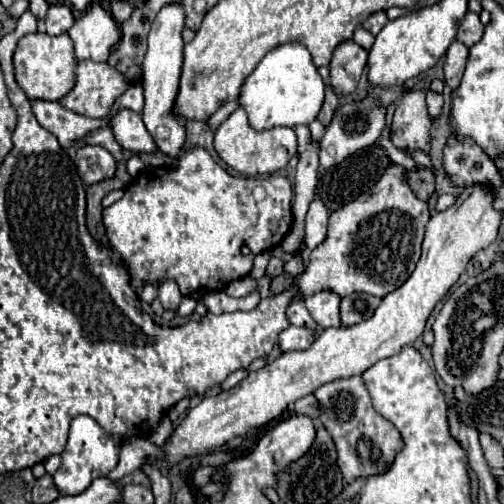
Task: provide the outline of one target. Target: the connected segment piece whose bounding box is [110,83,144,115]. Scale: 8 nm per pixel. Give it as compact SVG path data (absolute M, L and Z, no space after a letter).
M142 83L130 85L130 87L128 87L128 89L126 89L118 99L116 99L114 109L110 111L110 115L112 115L112 113L116 113L116 111L118 111L118 109L122 109L122 107L132 109L132 111L136 111L136 113L140 113L142 103L144 103L144 97L142 97Z

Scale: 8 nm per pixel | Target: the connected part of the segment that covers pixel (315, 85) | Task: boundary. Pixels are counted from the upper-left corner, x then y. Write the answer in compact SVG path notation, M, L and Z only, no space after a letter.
M284 43L272 49L244 81L240 91L240 107L246 109L254 129L310 125L324 101L324 81L312 61L310 51L302 43Z

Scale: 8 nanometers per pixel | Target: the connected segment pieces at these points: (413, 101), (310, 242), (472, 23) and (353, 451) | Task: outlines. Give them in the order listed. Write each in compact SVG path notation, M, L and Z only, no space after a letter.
M408 91L396 105L392 117L392 143L402 151L430 153L430 117L426 111L426 91Z
M316 191L316 197L310 203L308 213L306 213L306 237L304 237L304 243L306 243L308 249L316 249L320 243L324 243L328 217L330 217L330 213L328 213L324 201L322 201L322 195L320 195L320 191Z
M468 11L466 17L464 17L464 21L458 27L456 39L460 43L464 43L466 47L472 47L474 43L478 43L482 39L482 33L484 33L484 25L480 23L480 17L476 13Z
M360 375L350 379L336 379L318 387L314 395L320 403L320 421L336 445L336 463L344 475L344 481L350 483L356 477L384 473L400 449L400 433L388 419L374 411L364 379Z

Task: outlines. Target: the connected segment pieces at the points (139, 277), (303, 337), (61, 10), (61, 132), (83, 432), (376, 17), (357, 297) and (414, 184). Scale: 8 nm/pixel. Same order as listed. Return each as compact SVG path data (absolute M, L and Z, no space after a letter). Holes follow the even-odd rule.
M192 147L192 149L186 149L182 151L182 155L178 157L178 167L146 167L136 179L132 179L132 183L124 189L124 197L120 201L116 201L114 205L110 205L108 209L104 209L104 215L102 215L102 221L104 221L104 227L106 227L106 235L108 235L108 243L118 251L118 255L122 257L130 277L132 277L132 285L136 289L140 289L144 283L154 283L158 285L160 279L164 277L172 277L182 295L190 295L194 291L222 291L228 287L230 281L234 279L242 279L246 277L250 271L252 271L252 261L258 253L262 251L272 251L274 247L278 247L284 237L288 235L290 231L290 225L292 225L292 195L294 195L294 189L292 189L292 183L288 181L288 177L284 177L282 173L274 173L274 175L268 175L268 177L234 177L230 175L228 171L224 171L218 163L214 163L212 155L204 149L204 147ZM242 247L248 247L250 253L248 255L242 255Z
M290 325L288 329L284 329L280 333L280 349L286 351L294 351L294 349L308 349L314 341L314 331L308 327L294 327Z
M50 5L46 19L44 19L44 31L48 35L60 35L64 31L68 31L74 23L72 11L66 5Z
M32 101L32 113L34 113L36 121L46 131L50 131L64 149L68 149L74 141L78 141L86 133L90 133L110 121L110 115L106 119L80 117L80 115L64 109L60 103L52 103L52 101Z
M88 415L74 417L70 423L70 435L68 435L66 449L62 451L62 465L54 473L54 483L58 491L62 495L82 493L96 477L104 477L108 471L116 467L118 453L120 453L120 445L116 445L116 441L112 441L112 437L108 437L108 433L104 433L92 417Z
M374 13L372 17L368 17L366 21L364 21L364 29L366 31L370 31L372 35L378 35L380 33L380 29L384 27L388 23L388 19L386 19L386 13Z
M352 293L348 297L342 299L340 305L340 317L342 317L342 325L354 325L360 323L368 317L374 315L376 307L380 305L380 299L368 293Z
M422 165L418 167L418 171L408 173L408 183L422 201L428 201L434 193L434 173Z

